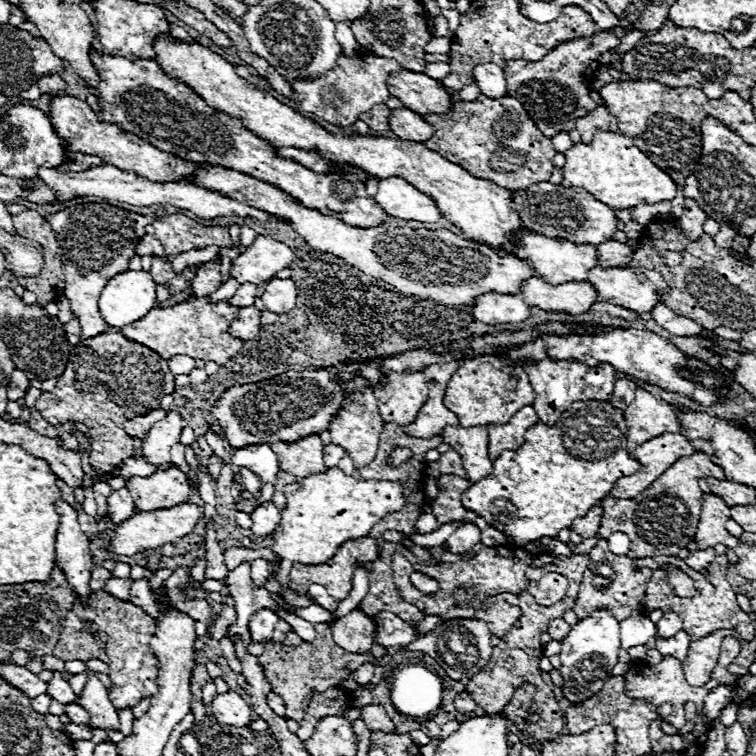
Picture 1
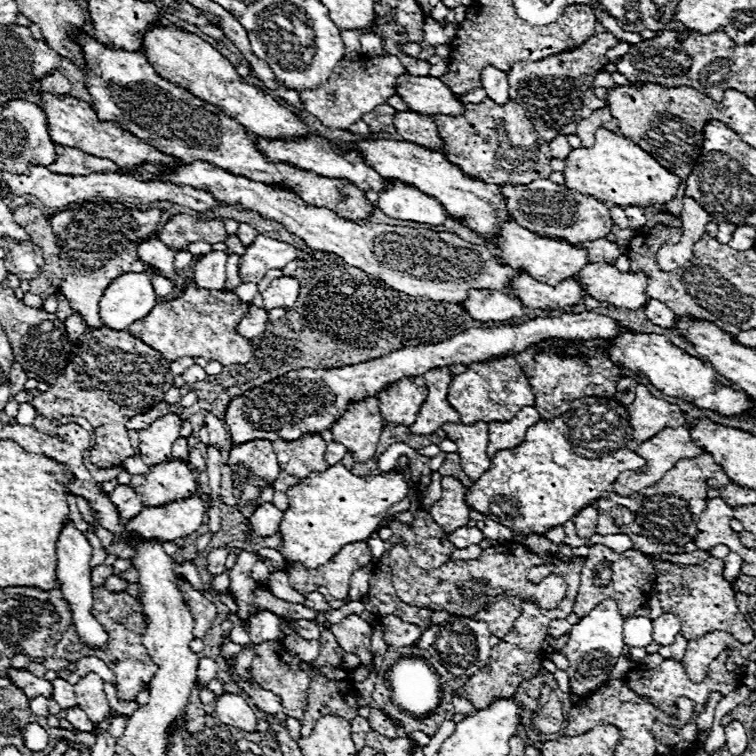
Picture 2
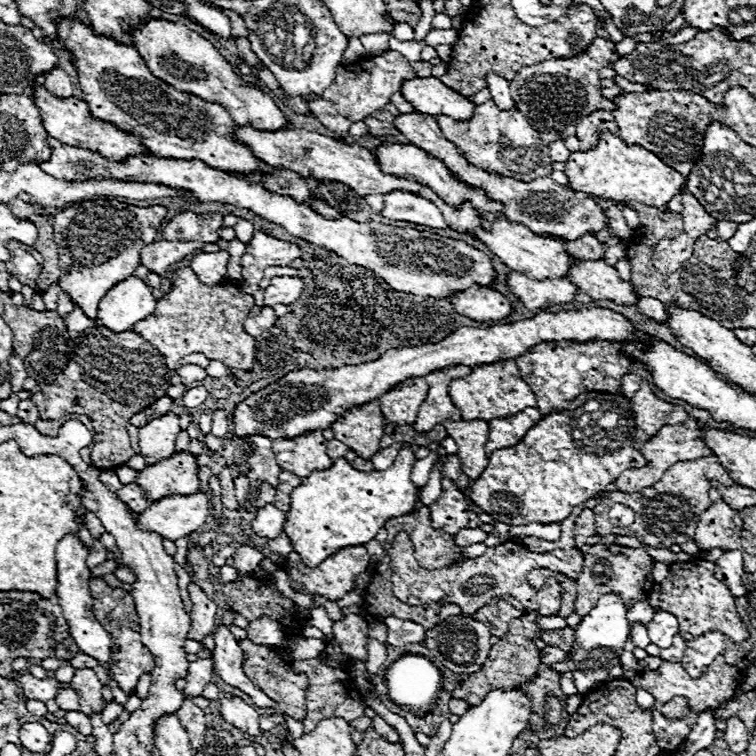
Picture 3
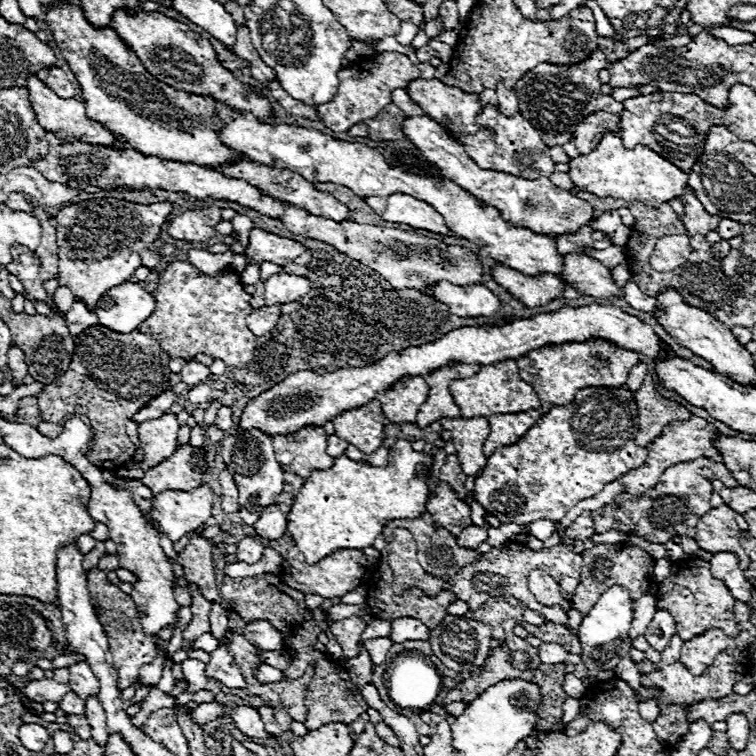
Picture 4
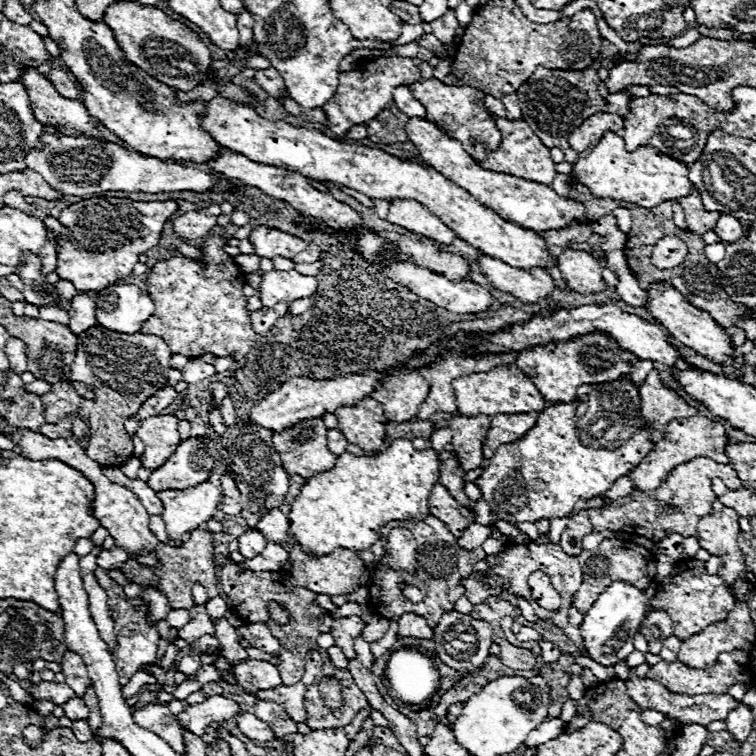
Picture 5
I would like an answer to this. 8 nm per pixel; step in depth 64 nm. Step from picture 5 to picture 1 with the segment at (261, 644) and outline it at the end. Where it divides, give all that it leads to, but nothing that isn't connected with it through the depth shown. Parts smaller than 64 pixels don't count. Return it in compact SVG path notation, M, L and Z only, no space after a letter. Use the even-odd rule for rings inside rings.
M258 610L250 618L250 638L252 642L268 642L274 634L278 616L272 610Z

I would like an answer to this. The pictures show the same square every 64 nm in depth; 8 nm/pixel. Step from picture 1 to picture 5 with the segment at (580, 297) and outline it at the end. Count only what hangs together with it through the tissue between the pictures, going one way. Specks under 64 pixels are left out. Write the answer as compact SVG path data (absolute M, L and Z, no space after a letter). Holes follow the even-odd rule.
M486 254L478 256L478 266L494 288L516 296L520 302L540 302L554 288L554 280L544 268L522 270Z

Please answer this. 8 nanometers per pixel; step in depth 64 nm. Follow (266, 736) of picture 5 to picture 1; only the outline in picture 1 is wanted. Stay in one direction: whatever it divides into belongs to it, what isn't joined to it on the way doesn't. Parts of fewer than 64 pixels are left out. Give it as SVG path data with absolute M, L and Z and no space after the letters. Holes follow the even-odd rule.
M236 692L216 694L216 698L212 700L212 712L220 724L248 728L252 722L252 708Z

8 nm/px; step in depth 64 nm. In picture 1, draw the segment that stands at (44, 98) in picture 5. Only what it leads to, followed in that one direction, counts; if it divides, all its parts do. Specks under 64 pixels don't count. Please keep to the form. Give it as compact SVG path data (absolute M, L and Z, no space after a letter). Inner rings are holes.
M52 96L48 118L50 118L56 134L66 142L68 150L94 154L94 156L106 160L108 164L118 166L122 172L134 172L152 182L178 182L178 180L190 176L196 168L194 162L186 162L174 154L162 152L162 150L154 148L152 144L144 142L142 138L136 138L134 134L124 132L118 124L100 122L96 112L88 104L74 96Z

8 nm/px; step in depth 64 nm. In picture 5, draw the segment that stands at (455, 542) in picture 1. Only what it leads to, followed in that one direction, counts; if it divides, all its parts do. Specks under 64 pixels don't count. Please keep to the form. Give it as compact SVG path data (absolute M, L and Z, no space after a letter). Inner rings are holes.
M470 524L464 532L462 532L462 536L458 538L458 544L462 546L462 548L474 548L474 546L482 546L482 542L484 540L488 540L492 536L492 528L490 526L484 526L484 524Z

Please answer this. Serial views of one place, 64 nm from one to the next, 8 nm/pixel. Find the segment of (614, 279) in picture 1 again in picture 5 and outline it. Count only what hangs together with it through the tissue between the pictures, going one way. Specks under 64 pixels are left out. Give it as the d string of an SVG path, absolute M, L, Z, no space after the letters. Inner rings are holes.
M562 250L558 256L558 268L562 272L562 280L574 292L594 294L608 290L608 286L602 282L600 262L582 250Z

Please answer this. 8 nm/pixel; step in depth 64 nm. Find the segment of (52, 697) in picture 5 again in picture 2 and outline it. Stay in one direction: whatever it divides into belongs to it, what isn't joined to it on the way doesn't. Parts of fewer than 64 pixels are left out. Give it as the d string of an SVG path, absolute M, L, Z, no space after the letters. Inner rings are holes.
M10 668L8 670L8 676L10 680L32 700L36 696L44 696L44 698L52 698L52 682L44 680L44 678L36 678L34 674L30 674L28 670L16 670L16 668Z

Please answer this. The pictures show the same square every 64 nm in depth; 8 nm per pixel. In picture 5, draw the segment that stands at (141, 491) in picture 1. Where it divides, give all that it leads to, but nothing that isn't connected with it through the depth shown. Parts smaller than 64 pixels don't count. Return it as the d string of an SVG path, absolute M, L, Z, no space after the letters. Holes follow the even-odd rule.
M200 436L182 440L174 456L164 466L152 472L148 486L160 492L168 488L186 490L190 486L206 482L218 456L220 456L220 444L214 438ZM204 440L208 440L206 446Z

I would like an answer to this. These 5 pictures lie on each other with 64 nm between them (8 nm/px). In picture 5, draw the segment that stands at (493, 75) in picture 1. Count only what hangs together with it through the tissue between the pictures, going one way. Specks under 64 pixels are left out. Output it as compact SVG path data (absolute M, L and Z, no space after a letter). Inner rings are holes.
M508 94L508 96L504 96L504 108L506 108L506 112L508 112L508 118L510 120L518 120L518 118L522 118L522 110L520 110L520 100L518 100L518 96L516 94Z

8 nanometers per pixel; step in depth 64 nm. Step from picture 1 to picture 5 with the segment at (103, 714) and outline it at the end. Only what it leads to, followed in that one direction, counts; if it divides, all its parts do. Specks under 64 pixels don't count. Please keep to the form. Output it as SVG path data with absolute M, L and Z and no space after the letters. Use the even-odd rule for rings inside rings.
M66 650L60 662L62 662L62 674L66 676L66 684L76 692L76 696L82 696L86 692L86 686L92 684L82 658L76 652Z

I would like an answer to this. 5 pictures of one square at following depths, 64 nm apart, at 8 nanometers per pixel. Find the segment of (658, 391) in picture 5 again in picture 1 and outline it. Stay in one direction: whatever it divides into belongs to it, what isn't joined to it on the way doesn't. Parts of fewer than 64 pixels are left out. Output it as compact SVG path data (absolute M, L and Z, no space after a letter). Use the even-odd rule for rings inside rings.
M636 388L634 402L624 410L630 442L646 442L664 432L678 432L682 426L676 418L676 408L660 398L654 398L644 388Z

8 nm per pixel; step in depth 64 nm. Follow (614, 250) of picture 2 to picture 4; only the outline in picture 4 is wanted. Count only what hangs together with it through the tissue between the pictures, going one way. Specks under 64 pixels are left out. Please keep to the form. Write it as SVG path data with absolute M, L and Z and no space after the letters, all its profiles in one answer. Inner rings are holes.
M582 226L576 234L558 234L558 236L552 236L552 238L554 238L560 254L570 254L570 252L584 254L584 246L594 244L590 234L592 234L590 226Z

